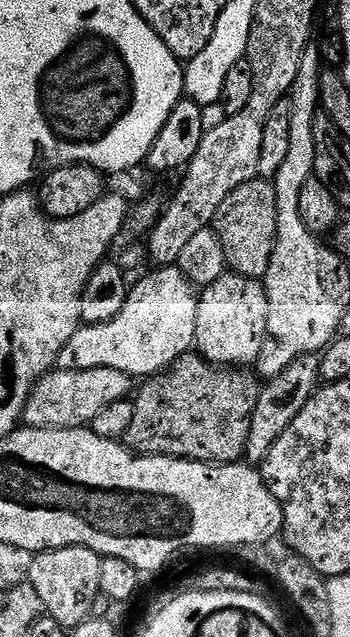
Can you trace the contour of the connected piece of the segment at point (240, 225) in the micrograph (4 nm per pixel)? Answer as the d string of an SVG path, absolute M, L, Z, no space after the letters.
M257 176L240 184L236 191L218 205L215 223L228 224L222 241L227 267L237 275L250 279L262 279L270 264L275 236L277 236L276 195L273 181Z

